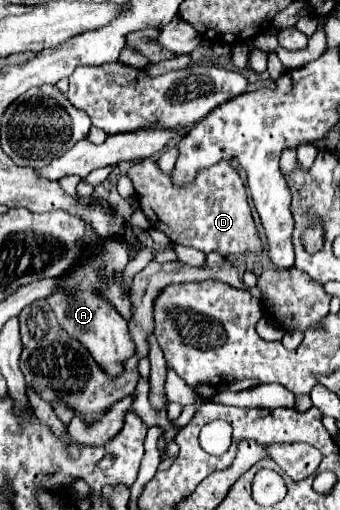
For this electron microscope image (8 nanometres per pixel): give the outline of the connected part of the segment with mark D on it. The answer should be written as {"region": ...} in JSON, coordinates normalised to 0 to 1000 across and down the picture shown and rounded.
{"region":[[[456,310],[397,318],[374,333],[374,345],[438,439],[485,455],[503,475],[579,486],[603,498],[644,494],[662,506],[679,498],[756,498],[768,490],[768,467],[756,463],[738,427],[721,361],[674,314],[650,314],[644,322],[603,329],[585,345],[574,345],[574,353],[562,353],[562,361],[544,365],[515,365],[503,337],[474,337]]]}

